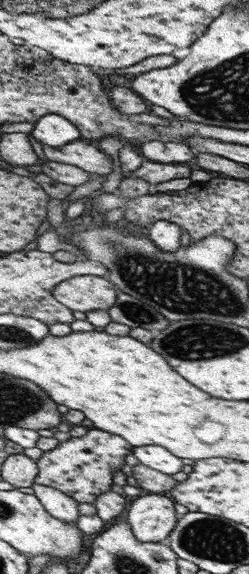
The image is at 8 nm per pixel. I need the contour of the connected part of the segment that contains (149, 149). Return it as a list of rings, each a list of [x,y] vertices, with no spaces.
[[[177,141],[171,143],[145,142],[140,150],[144,159],[161,164],[182,164],[194,160],[197,156],[189,145]]]

